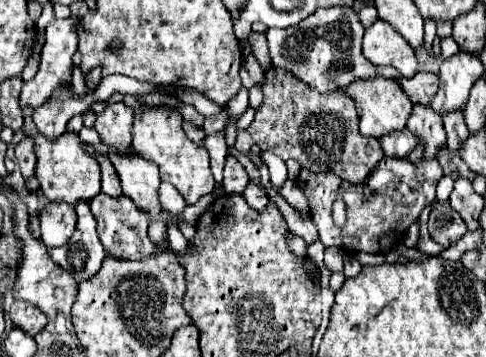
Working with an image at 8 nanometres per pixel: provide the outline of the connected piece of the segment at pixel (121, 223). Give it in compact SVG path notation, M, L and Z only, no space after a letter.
M101 192L91 200L91 210L97 218L99 238L111 256L123 258L123 260L143 260L153 254L169 250L169 240L155 244L149 238L149 216L141 208L137 208L131 198L127 198L127 196L113 198L113 196L107 196Z

